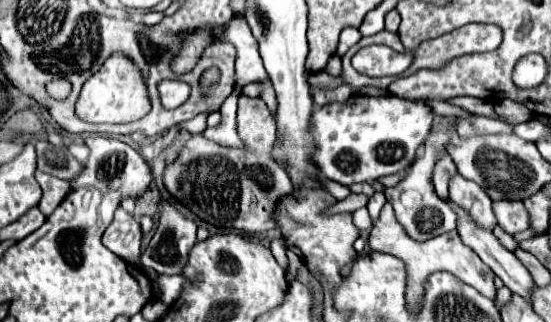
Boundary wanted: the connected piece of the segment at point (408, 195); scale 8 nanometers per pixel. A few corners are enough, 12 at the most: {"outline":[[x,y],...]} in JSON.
{"outline":[[444,135],[426,139],[424,157],[398,185],[384,187],[408,237],[426,241],[456,229],[436,195],[432,167]]}

